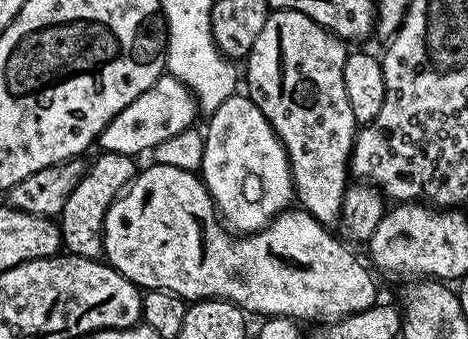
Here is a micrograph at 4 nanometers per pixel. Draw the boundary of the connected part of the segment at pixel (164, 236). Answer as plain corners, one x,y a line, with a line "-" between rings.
151,163
150,168
146,168
135,175
132,183
125,188
121,196
118,196
112,202
108,214
102,223
102,250
105,263
115,268
124,278
133,280
139,289
148,288
167,288
176,294
180,294
187,302
197,302
200,300
226,300
229,304
235,304
241,308
243,313
251,314
255,312
258,318
269,318
272,316
289,316
295,321
314,320
313,322
337,322
343,316
351,316
357,312
363,312
369,308
375,307
378,296
378,288
374,285
374,280
370,277
370,272
341,244
334,240
334,236
327,225
322,224
315,216
310,215
305,210
287,210
280,215
275,216
273,220
267,223
266,227
258,232
249,234
235,234
227,228
225,223
218,215
218,209
214,207
214,199
210,196
210,191
202,183
202,177
198,172
189,172
188,170
176,170
176,166
164,166
163,164

